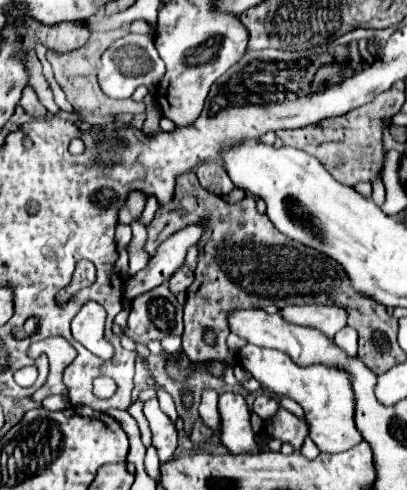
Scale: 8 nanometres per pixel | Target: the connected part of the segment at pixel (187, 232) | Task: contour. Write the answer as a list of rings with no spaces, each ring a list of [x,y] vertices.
[[[191,224],[191,226],[181,228],[179,232],[173,232],[169,238],[165,238],[159,244],[157,254],[149,260],[149,264],[125,282],[125,286],[123,286],[125,298],[133,300],[141,292],[149,292],[151,288],[167,282],[171,278],[171,274],[179,266],[183,266],[187,248],[197,244],[201,240],[203,232],[205,232],[203,224]]]

